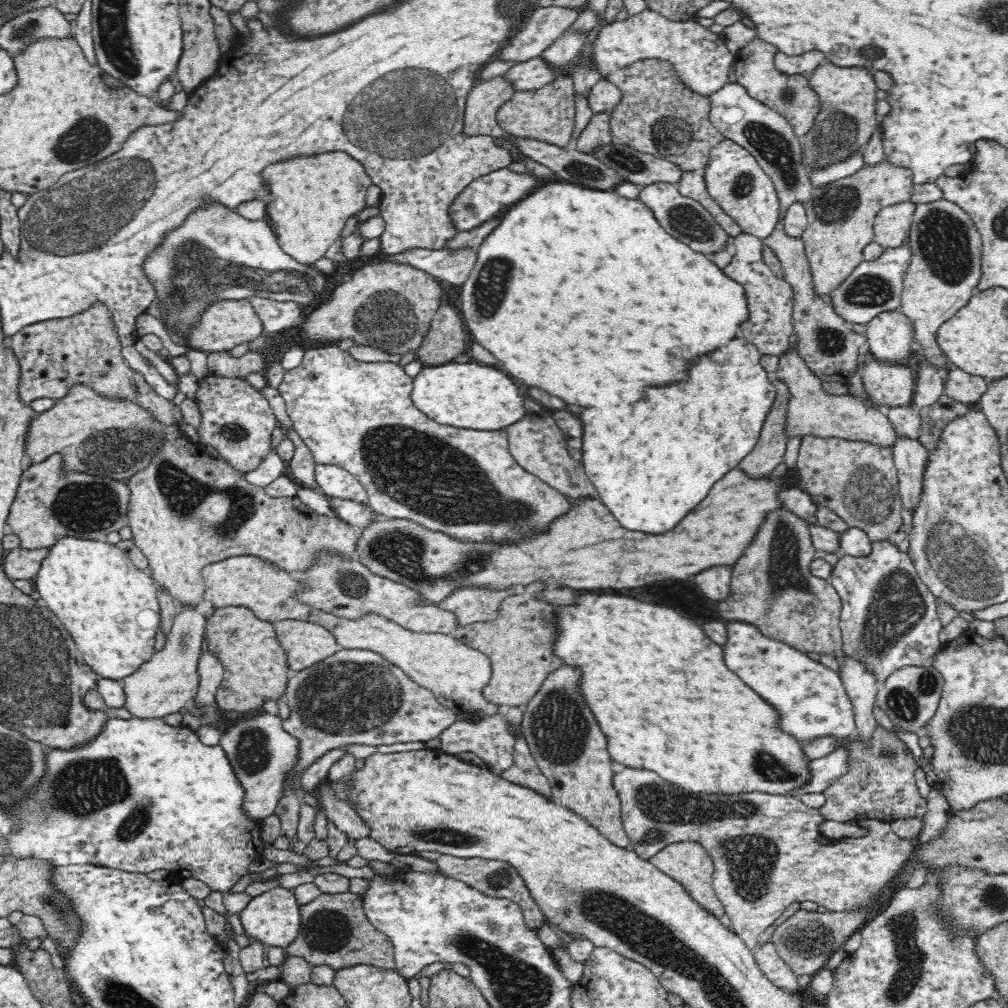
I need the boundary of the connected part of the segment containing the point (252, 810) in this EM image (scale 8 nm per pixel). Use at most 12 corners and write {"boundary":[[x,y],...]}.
{"boundary":[[280,717],[234,721],[219,745],[243,815],[272,815],[298,739]]}

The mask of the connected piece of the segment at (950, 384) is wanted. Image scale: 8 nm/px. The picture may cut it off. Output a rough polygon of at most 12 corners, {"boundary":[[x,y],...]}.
{"boundary":[[957,367],[945,374],[943,392],[970,405],[978,402],[986,377]]}

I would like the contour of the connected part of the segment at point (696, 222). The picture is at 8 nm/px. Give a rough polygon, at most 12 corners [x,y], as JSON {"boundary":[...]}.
{"boundary":[[677,183],[643,185],[638,199],[667,233],[702,254],[732,239]]}

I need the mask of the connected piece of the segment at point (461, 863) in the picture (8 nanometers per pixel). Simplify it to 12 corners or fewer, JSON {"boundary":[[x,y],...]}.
{"boundary":[[440,855],[437,868],[492,898],[515,902],[523,925],[544,923],[515,868],[500,860]]}

